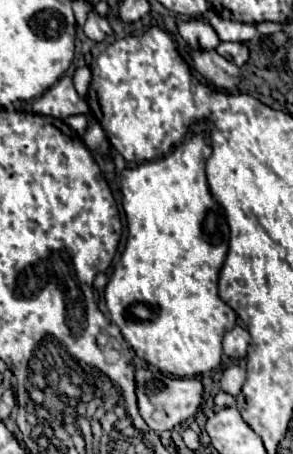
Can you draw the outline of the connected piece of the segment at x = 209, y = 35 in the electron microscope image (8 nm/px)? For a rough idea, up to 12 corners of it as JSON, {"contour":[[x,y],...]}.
{"contour":[[203,19],[179,23],[191,51],[213,51],[221,41]]}

